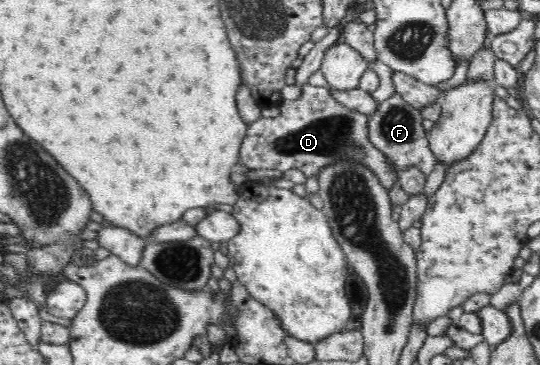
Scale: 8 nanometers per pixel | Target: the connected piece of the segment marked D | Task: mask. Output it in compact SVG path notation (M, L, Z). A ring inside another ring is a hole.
M309 84L300 86L301 98L282 101L280 117L270 119L262 116L248 124L246 137L240 146L242 167L248 170L278 169L283 173L295 169L304 173L306 179L313 177L318 180L320 170L347 159L348 162L360 162L374 172L388 193L396 190L394 185L399 181L400 169L391 167L391 160L371 143L368 115L342 105L333 97L330 88Z

